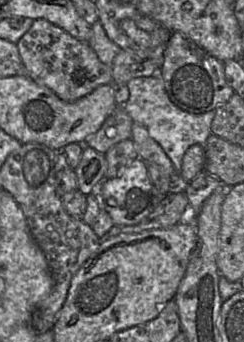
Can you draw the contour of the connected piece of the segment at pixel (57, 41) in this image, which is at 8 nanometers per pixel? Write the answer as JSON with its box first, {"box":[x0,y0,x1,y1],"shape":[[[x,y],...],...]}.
{"box":[17,19,113,102],"shape":[[[46,19],[34,20],[29,30],[17,42],[17,47],[27,76],[36,83],[51,89],[65,102],[73,102],[88,95],[100,85],[113,83],[112,66],[104,64],[88,43],[76,39]]]}

